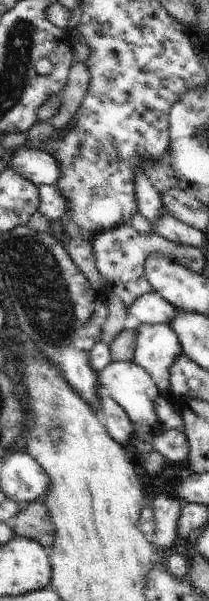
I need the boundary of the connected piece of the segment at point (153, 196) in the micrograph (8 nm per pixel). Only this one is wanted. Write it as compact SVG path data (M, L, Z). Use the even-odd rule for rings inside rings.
M136 169L135 174L134 185L136 186L135 196L138 202L138 212L145 216L153 226L164 211L162 196L143 171Z

